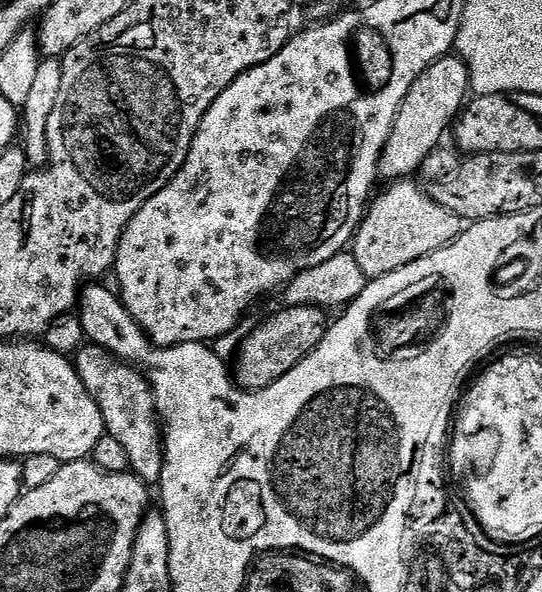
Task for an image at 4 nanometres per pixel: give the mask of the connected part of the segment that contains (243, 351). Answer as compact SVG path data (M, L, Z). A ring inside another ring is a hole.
M282 307L277 316L272 316L261 328L250 333L244 345L238 348L235 357L234 380L239 387L260 392L269 388L278 378L285 376L298 362L305 360L319 346L324 333L330 327L330 320L325 309L315 307ZM240 352L240 357L239 356Z

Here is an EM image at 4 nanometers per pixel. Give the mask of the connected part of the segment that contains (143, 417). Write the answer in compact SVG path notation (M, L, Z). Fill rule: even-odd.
M93 344L82 347L76 353L74 363L87 392L102 410L107 435L118 439L125 447L132 474L149 486L157 485L164 474L163 431L147 377L112 352Z

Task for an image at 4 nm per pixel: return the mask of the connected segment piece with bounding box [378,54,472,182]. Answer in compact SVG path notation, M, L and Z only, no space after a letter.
M449 54L434 61L410 86L396 115L390 138L380 155L379 179L395 182L415 177L416 171L432 156L444 135L449 135L458 117L470 100L470 74L466 62L459 55Z

